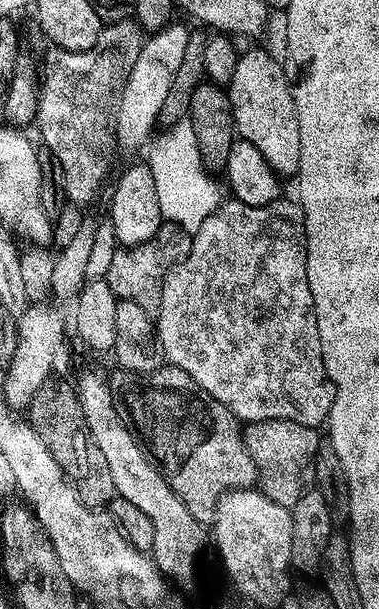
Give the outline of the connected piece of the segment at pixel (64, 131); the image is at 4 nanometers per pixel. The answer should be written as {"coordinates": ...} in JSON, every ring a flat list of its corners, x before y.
{"coordinates":[[136,20,114,21,102,28,95,47,87,51,49,47,46,48,45,61,43,57,40,62,41,94,37,100,35,129,41,132,40,144,55,155,64,196,74,205,87,207,91,204,100,195,101,188,113,169,113,160,117,157,117,149,119,150,117,104,131,75,131,67,135,67,135,59,139,59,142,40,143,30]]}

